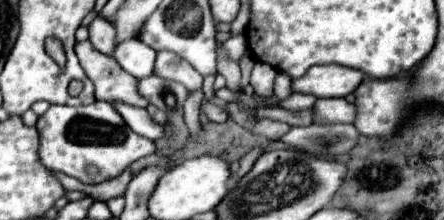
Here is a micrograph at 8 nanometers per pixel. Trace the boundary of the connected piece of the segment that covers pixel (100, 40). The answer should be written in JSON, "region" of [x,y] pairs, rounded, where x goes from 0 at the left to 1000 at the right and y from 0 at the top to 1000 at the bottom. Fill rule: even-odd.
{"region":[[[216,73],[212,100],[198,118],[198,136],[203,136],[203,191],[212,200],[212,218],[221,236],[239,245],[239,255],[252,255],[252,236],[257,236],[257,164],[261,164],[257,118],[243,91]]]}

